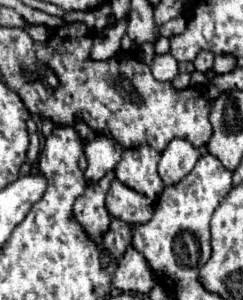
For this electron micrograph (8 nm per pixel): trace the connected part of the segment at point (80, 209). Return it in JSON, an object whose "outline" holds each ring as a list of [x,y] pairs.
{"outline":[[[108,172],[100,182],[86,188],[82,196],[74,202],[74,216],[84,226],[84,230],[92,236],[92,240],[100,246],[102,238],[110,228],[110,214],[104,206],[106,192],[114,180],[114,172]]]}

